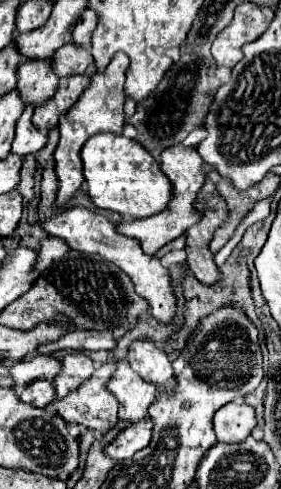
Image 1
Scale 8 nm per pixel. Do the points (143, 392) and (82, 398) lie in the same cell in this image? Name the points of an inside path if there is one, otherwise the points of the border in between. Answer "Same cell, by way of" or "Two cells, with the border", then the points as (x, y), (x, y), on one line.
Two cells, with the border (108, 362), (116, 364), (116, 371), (106, 384), (106, 388), (119, 402), (118, 420)

